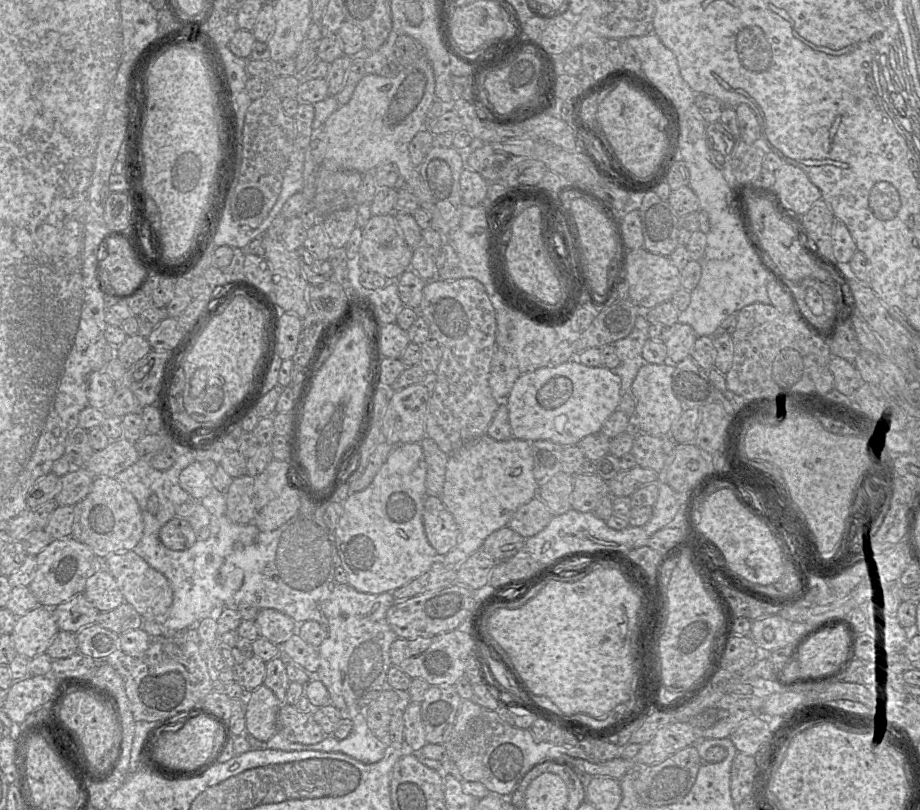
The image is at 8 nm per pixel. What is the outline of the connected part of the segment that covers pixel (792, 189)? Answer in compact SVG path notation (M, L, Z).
M783 164L774 173L773 188L793 211L804 215L821 199L820 190L810 181L805 172L795 166Z

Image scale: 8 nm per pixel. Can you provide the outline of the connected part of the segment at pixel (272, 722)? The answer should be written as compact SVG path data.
M263 684L249 693L244 703L247 734L268 741L276 733L276 717L282 704Z

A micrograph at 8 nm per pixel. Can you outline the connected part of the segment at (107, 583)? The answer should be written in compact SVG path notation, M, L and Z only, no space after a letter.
M106 568L92 576L83 593L99 612L113 610L124 602L120 588Z

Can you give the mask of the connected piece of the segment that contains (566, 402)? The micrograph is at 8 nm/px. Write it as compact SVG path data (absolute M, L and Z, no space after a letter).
M573 358L556 366L521 374L504 401L509 413L512 438L528 442L549 440L567 447L577 445L584 437L599 432L606 419L618 409L621 397L621 378L617 374L604 366L588 367Z

